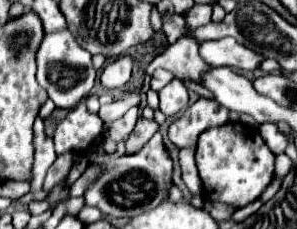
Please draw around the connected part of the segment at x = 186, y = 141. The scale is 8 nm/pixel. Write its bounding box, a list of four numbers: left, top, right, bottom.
[169,98,229,148]

